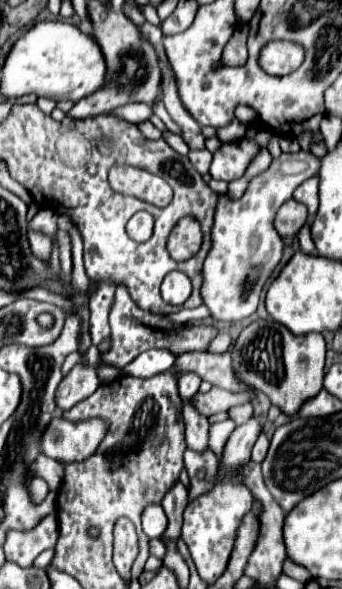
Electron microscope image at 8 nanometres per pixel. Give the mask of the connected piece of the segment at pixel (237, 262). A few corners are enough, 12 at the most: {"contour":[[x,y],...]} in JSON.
{"contour":[[283,152],[241,198],[219,194],[201,298],[211,318],[257,310],[283,256],[275,214],[317,174]]}

